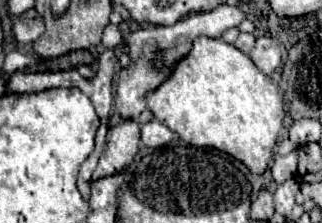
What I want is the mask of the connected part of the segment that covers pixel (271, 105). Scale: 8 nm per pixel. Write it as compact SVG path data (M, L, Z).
M205 36L193 42L191 52L177 64L173 76L147 96L147 106L161 124L177 132L179 138L187 144L225 152L243 162L257 176L267 170L269 160L273 158L273 148L277 144L279 132L283 130L285 116L279 86L273 84L269 76L259 72L259 68L251 62L247 54L243 54L231 44L225 44L223 40L213 40Z

